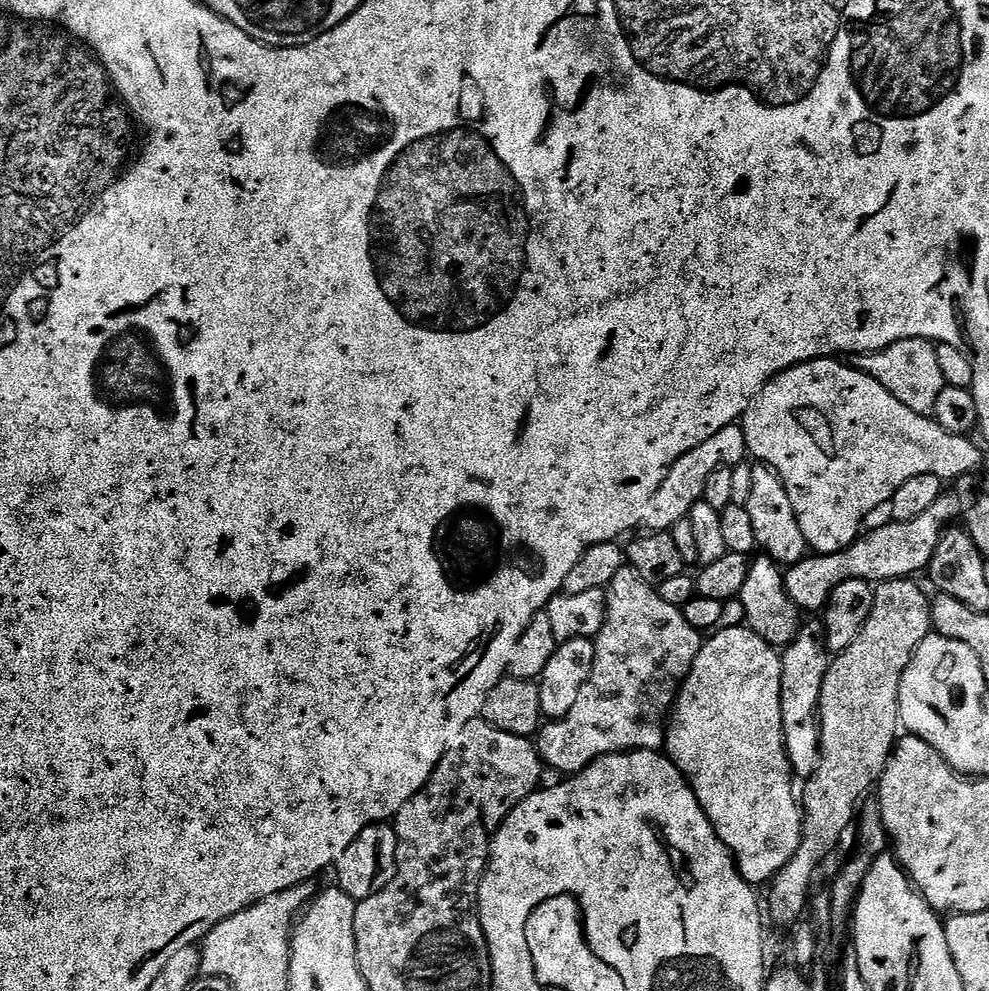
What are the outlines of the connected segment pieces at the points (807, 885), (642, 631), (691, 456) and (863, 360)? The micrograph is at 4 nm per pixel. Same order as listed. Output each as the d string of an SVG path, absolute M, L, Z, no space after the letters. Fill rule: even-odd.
M909 578L906 580L887 580L885 584L879 585L879 587L876 588L876 597L874 598L874 606L870 610L870 618L866 618L866 626L862 626L862 634L858 634L858 638L854 638L854 642L850 642L850 646L846 646L846 650L839 653L839 655L829 663L828 673L822 682L820 711L818 713L820 718L820 765L818 766L818 770L812 776L807 777L805 784L808 785L804 788L804 796L802 792L802 835L800 838L800 845L794 854L794 858L790 858L790 862L786 862L786 866L773 878L773 880L770 881L770 887L767 889L769 892L768 900L766 896L766 908L767 911L768 908L772 911L772 920L776 924L793 923L792 925L795 925L797 921L800 920L798 919L799 916L802 915L803 912L807 913L809 911L810 897L813 895L812 879L816 876L816 867L818 867L819 864L831 854L832 847L843 838L844 831L846 831L851 824L853 827L854 821L858 816L858 805L865 799L863 796L866 795L871 788L873 791L874 785L879 781L881 773L884 772L884 766L888 761L889 756L892 754L892 749L896 747L898 733L902 728L900 723L900 707L898 706L898 690L900 689L900 683L902 682L902 674L906 670L906 666L910 666L910 658L914 654L914 650L918 650L918 646L933 631L930 596L927 596L916 583L917 581L915 579Z
M625 566L614 574L614 582L606 589L608 609L602 630L594 637L594 666L586 686L574 701L570 714L553 720L541 727L534 743L540 759L560 774L575 774L600 756L614 752L655 752L664 748L666 721L676 702L676 693L698 658L702 633L686 622L683 611L670 602L662 602L659 591L644 581L632 568Z
M739 423L722 426L722 430L718 430L718 434L714 434L714 438L706 438L706 442L702 442L698 446L694 446L694 450L682 454L682 458L678 458L678 462L674 462L674 466L670 466L666 478L662 478L662 486L658 486L658 490L654 490L654 498L650 498L650 502L646 506L642 521L643 527L649 533L667 532L679 520L687 520L692 507L703 501L706 482L710 479L710 474L714 474L714 470L723 468L734 469L739 464L745 463L747 456L748 447L743 427Z
M903 339L881 351L859 355L854 364L860 372L880 382L898 402L915 413L931 415L935 411L939 394L946 387L942 370L939 369L936 347L926 339Z

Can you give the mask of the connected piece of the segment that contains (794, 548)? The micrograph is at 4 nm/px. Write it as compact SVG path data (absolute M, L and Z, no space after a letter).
M753 463L752 473L754 479L750 489L750 502L746 507L750 514L750 526L754 526L756 548L780 566L796 564L804 559L809 547L802 534L802 526L798 526L794 506L790 506L790 494L786 494L786 486L780 475L767 464Z

